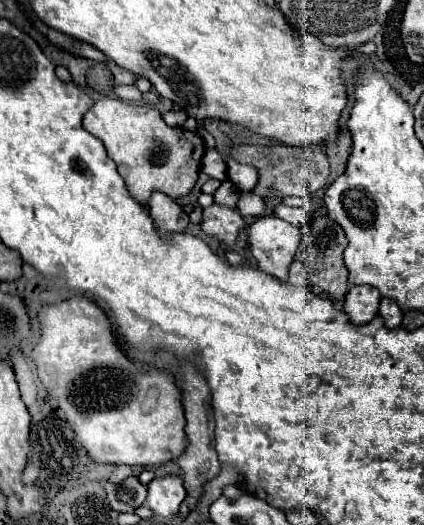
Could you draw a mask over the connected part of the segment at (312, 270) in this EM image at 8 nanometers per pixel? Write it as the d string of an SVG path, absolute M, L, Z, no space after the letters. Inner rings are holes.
M328 215L316 217L316 221L310 223L308 235L304 235L308 285L318 293L336 299L338 303L342 303L344 295L348 293L348 269L344 265L346 245L348 245L348 241L346 241L346 235L344 235L342 227L336 221L332 221Z

